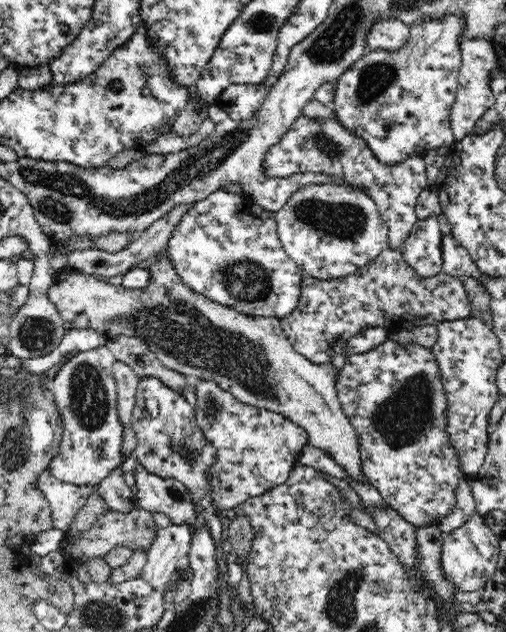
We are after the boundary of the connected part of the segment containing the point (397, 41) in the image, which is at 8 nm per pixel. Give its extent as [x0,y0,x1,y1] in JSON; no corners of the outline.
[366,19,409,50]

